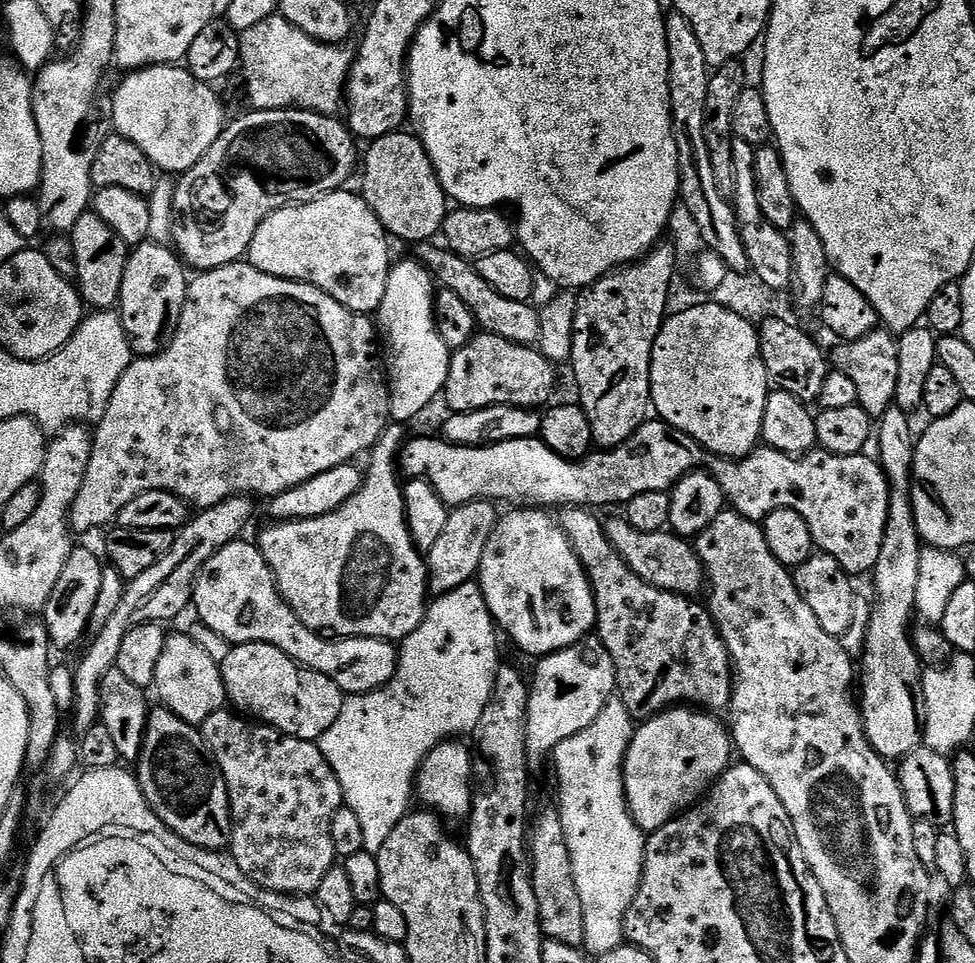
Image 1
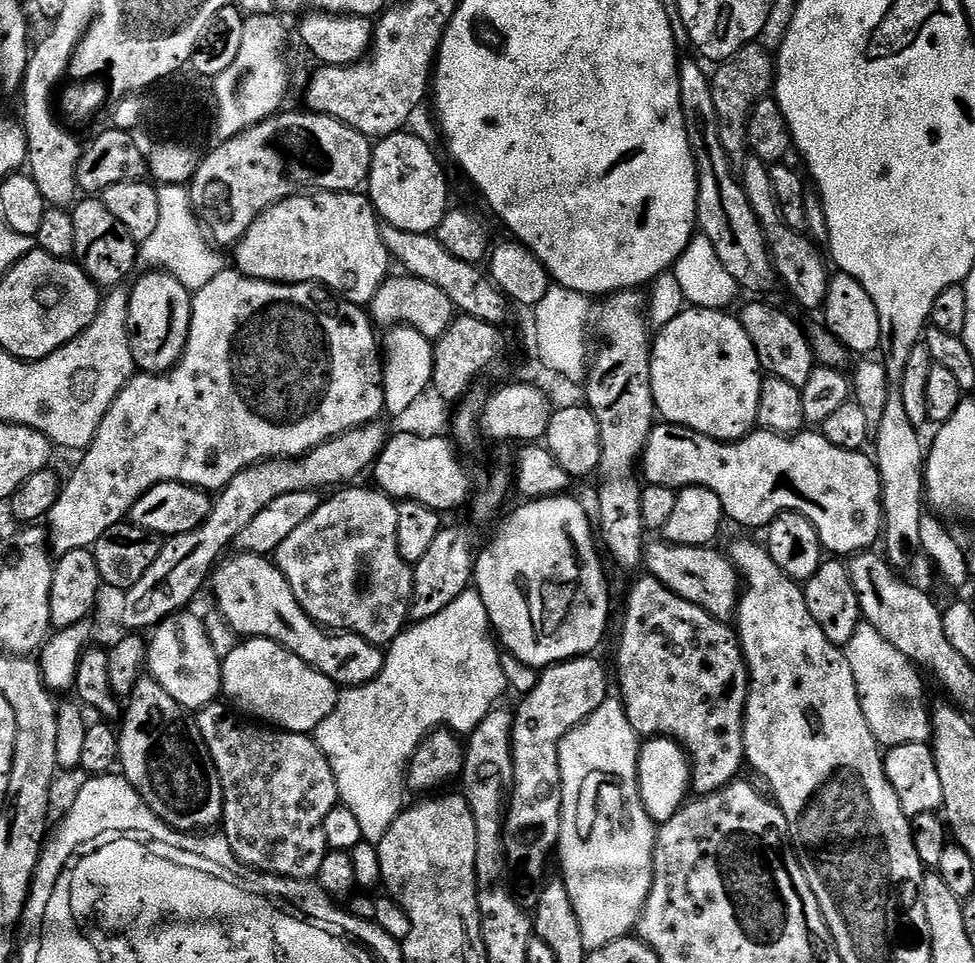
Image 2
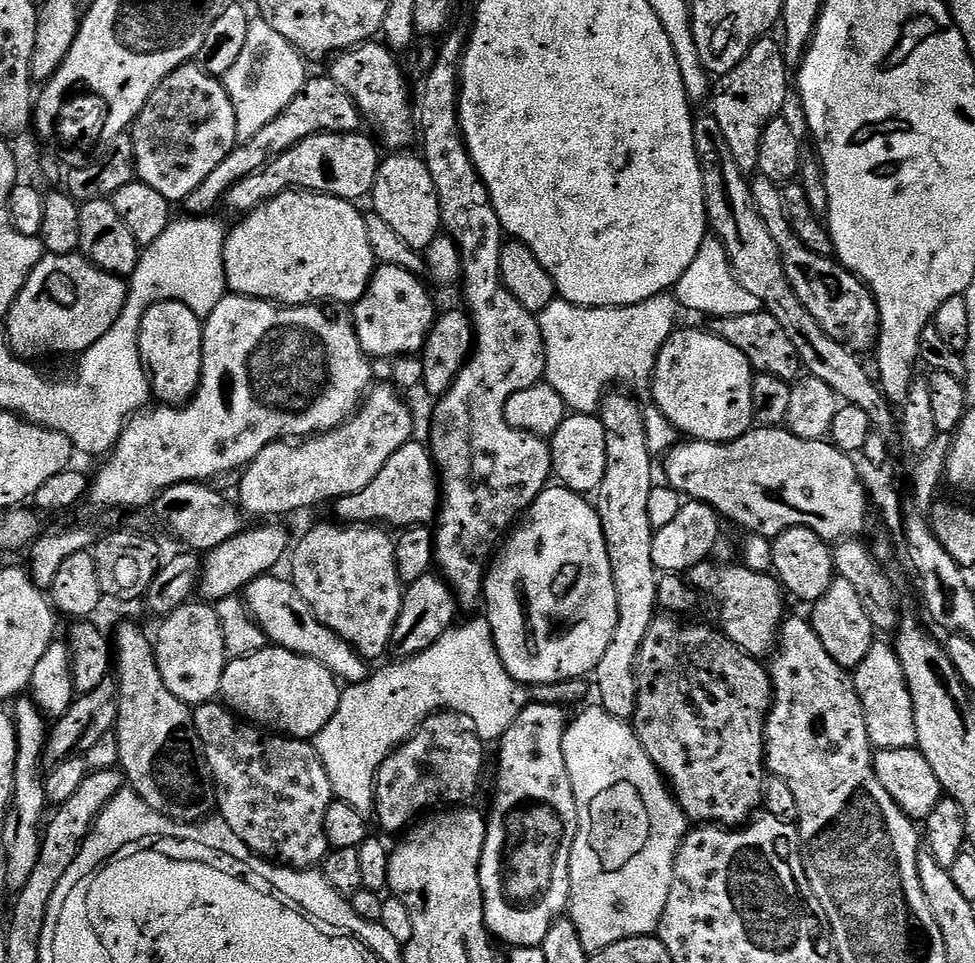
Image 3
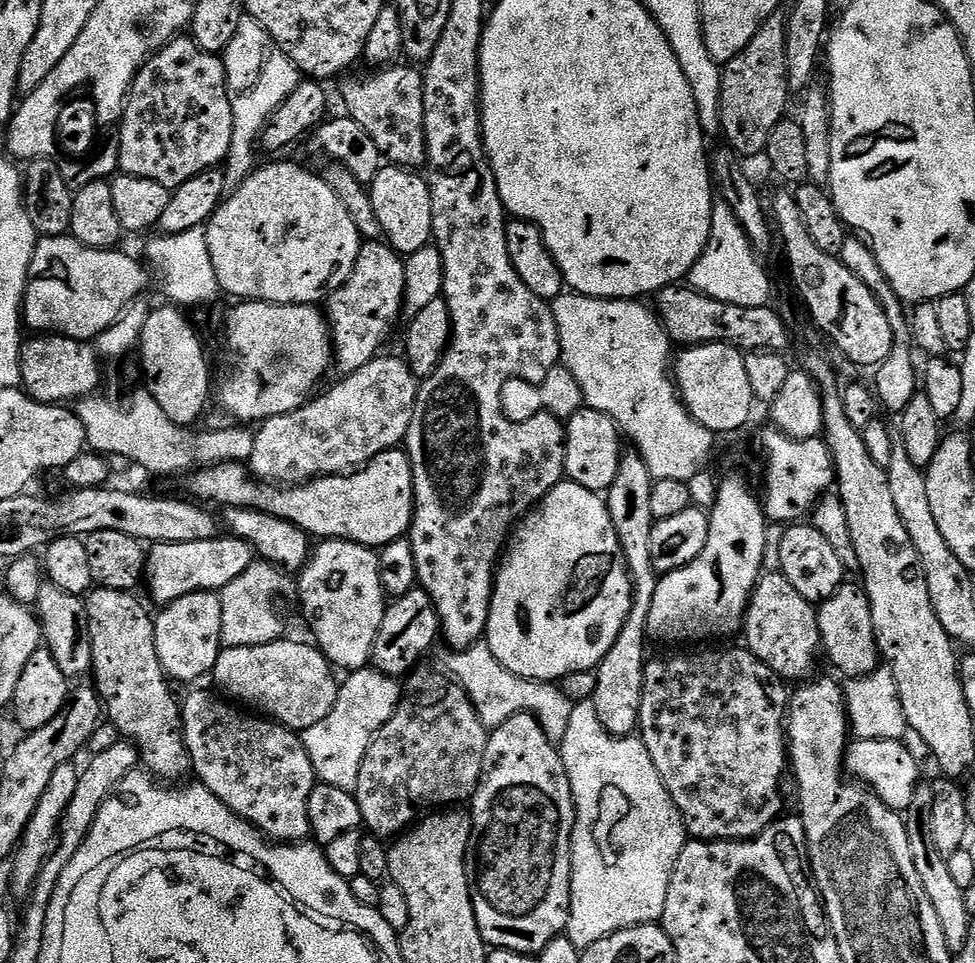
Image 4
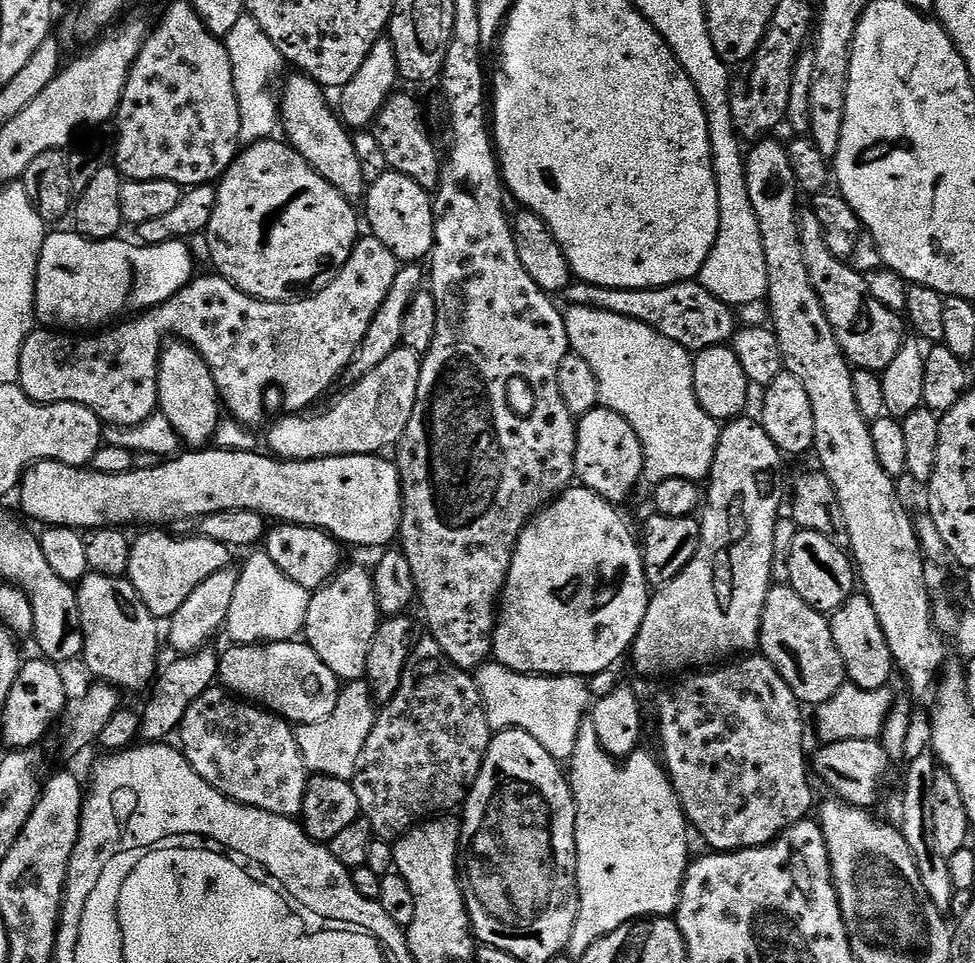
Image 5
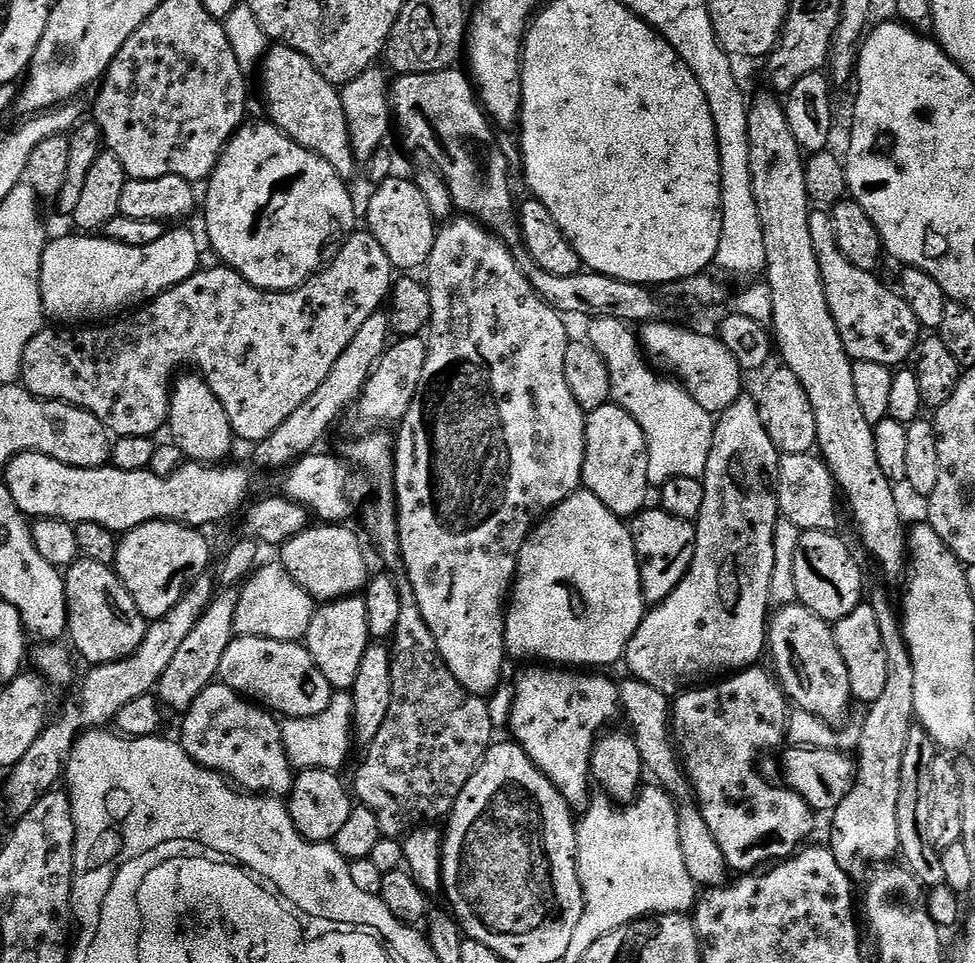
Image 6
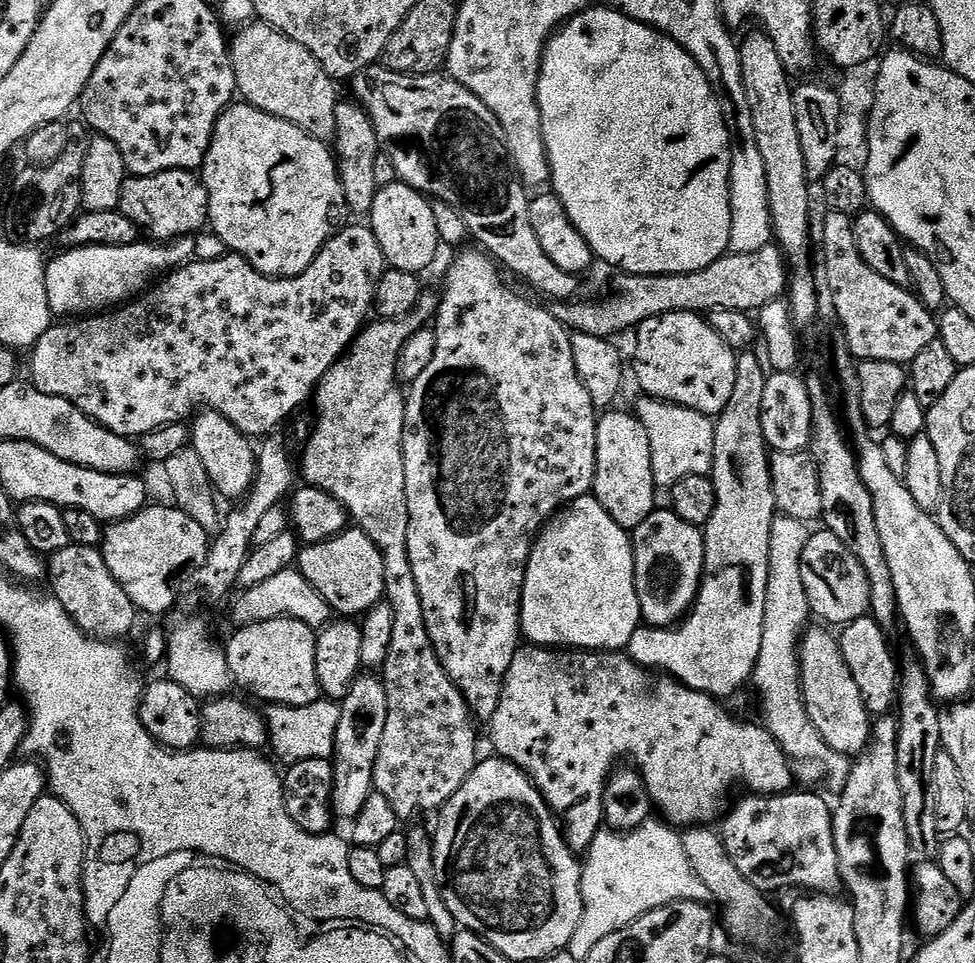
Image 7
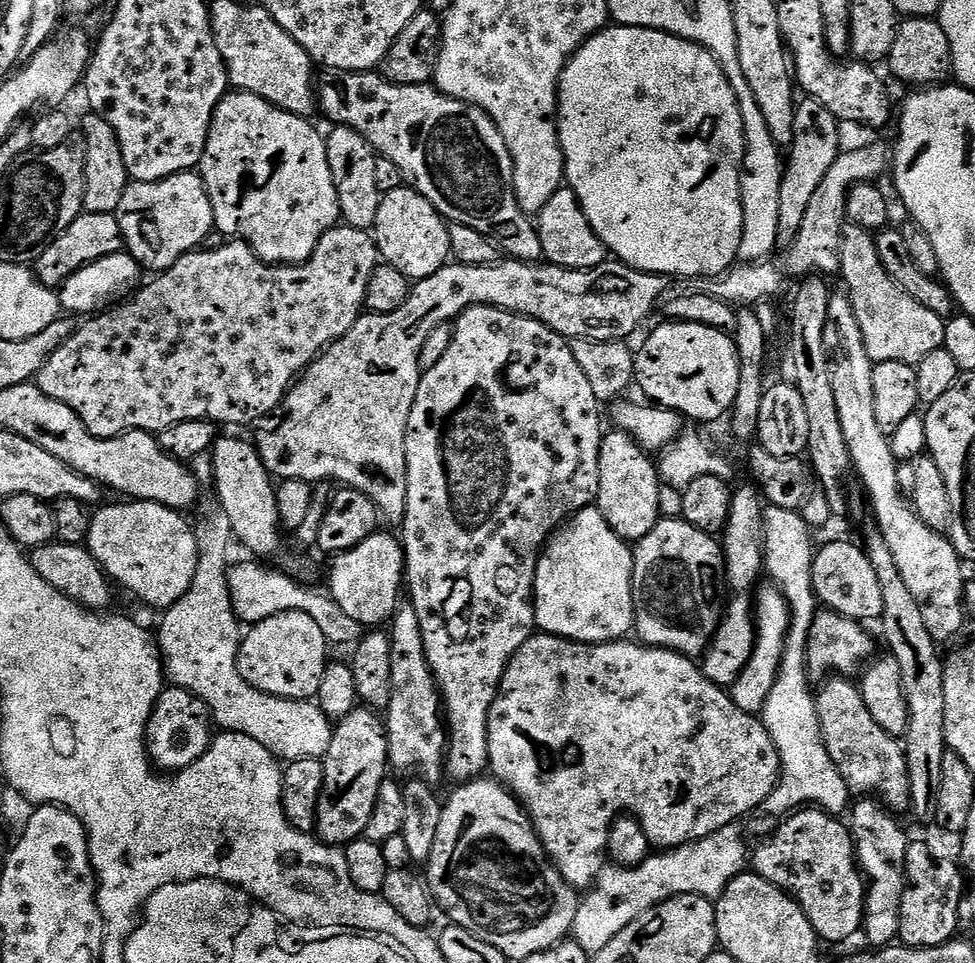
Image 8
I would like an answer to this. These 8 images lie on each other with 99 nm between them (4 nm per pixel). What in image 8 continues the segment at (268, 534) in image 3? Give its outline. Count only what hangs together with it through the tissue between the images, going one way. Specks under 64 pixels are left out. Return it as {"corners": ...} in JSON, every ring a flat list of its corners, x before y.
{"corners":[[129,499,120,503,124,504,108,504,91,513,86,547,100,563,109,581,120,583,142,603,166,610,178,602,178,598,190,590,190,582,194,582,198,542,193,525,187,524,177,509,152,500]]}

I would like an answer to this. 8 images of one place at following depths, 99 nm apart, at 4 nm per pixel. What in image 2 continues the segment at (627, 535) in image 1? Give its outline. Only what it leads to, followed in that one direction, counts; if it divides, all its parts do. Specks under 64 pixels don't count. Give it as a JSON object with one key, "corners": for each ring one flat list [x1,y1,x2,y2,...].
{"corners":[[667,542,649,543,644,550,643,567,647,575,652,576,662,586,669,588,678,598,694,602,706,610,715,620,731,621,736,614,736,605,740,603,742,581,732,561,723,551,715,552,715,547,678,546]]}

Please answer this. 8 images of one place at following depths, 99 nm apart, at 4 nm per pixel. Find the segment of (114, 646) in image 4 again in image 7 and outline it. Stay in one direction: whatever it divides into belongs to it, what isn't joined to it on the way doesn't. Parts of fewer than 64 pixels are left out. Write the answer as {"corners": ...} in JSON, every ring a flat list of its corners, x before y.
{"corners":[[69,542,62,550,51,553,46,560,46,584,49,584,51,595,70,614,70,618,88,636,95,636,97,640,109,642,119,641,136,624,138,610,134,602,118,586,114,574,104,561,104,554,100,548,78,546]]}

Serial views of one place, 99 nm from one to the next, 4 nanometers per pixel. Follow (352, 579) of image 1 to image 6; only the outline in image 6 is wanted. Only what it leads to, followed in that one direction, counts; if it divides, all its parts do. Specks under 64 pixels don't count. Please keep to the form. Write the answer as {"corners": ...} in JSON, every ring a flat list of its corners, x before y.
{"corners":[[354,595,321,603,315,609,313,621,302,640,318,670,322,670,322,678,326,678,334,690,352,689,354,678,358,678,358,666,362,666,362,654,366,654,370,643,366,602]]}

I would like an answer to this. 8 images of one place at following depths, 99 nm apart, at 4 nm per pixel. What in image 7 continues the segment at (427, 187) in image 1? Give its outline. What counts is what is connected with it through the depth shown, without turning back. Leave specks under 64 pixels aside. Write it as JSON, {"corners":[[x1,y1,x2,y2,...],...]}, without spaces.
{"corners":[[397,182,377,191,370,213,370,227,378,238,378,246,388,268,424,274,435,262,436,251,441,251,442,245,432,206,433,201,429,197,409,184]]}

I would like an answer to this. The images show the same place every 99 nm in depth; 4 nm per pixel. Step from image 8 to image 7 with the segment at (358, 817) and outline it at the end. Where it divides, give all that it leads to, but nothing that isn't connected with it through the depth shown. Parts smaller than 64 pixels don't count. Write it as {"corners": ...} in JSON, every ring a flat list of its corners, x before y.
{"corners":[[361,674,350,686,346,698,339,701,340,717,338,718,338,734,336,750,332,760,334,786,332,787,332,811,345,822,356,819,362,810,366,798,374,791,372,778,374,762,378,758,382,730,386,730,386,686,383,679,376,674]]}

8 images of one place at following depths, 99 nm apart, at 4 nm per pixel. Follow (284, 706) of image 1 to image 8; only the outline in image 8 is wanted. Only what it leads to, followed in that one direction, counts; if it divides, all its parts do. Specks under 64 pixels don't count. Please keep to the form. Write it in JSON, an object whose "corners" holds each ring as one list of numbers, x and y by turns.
{"corners":[[289,611,251,625,236,649,236,661,242,678,246,678,250,686,278,698,312,700,330,663,328,651,329,642,310,615]]}

